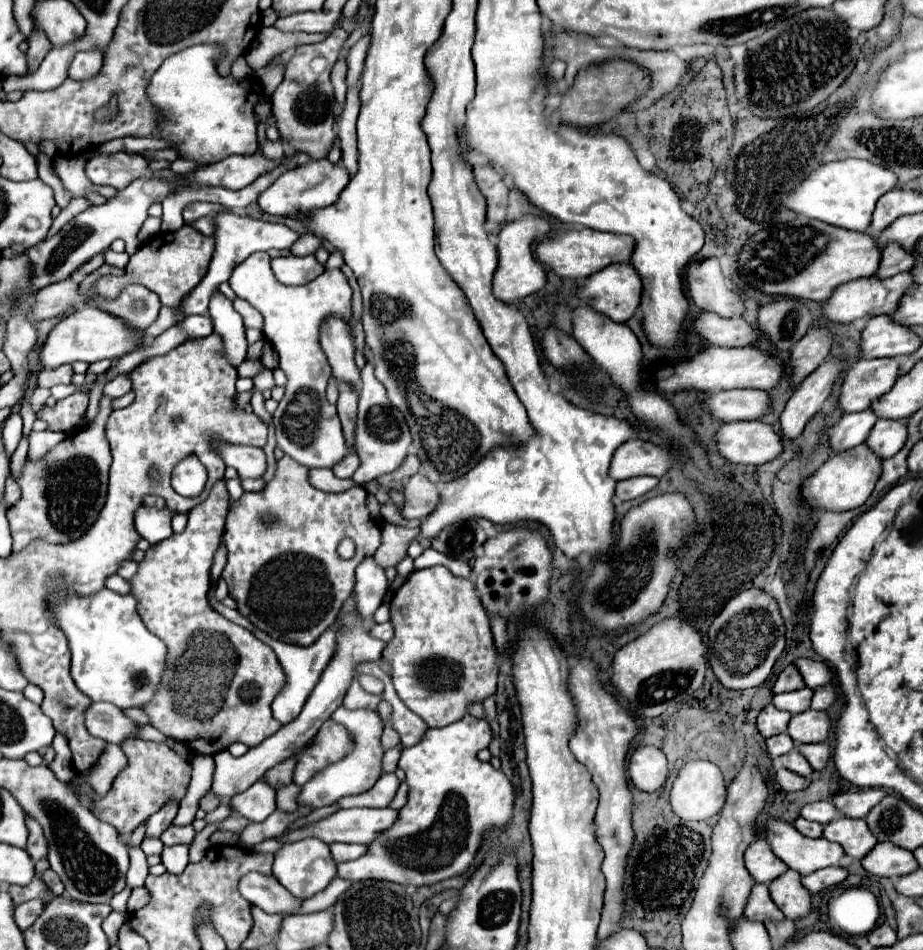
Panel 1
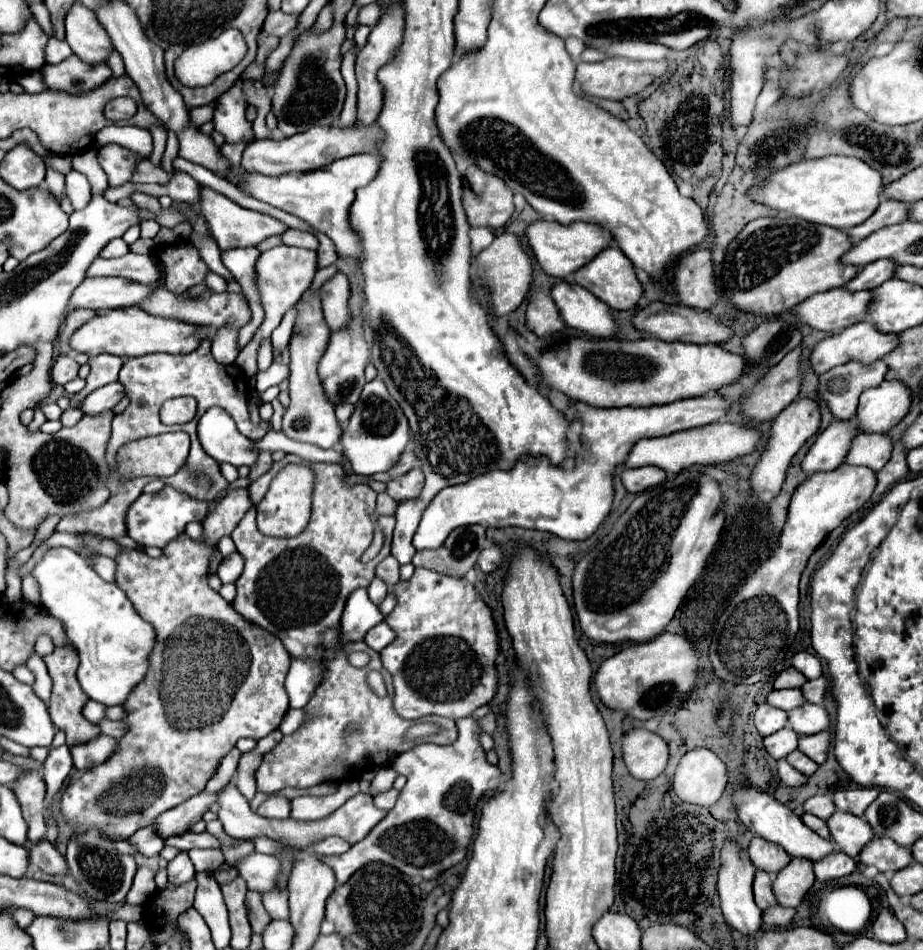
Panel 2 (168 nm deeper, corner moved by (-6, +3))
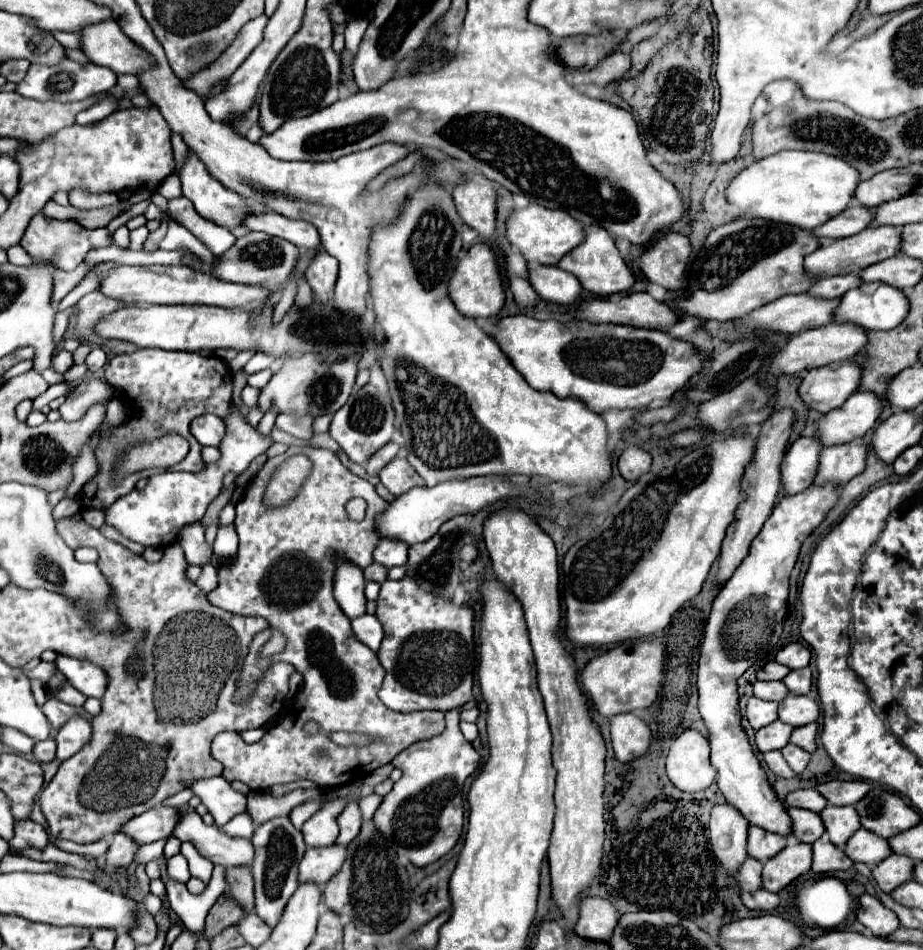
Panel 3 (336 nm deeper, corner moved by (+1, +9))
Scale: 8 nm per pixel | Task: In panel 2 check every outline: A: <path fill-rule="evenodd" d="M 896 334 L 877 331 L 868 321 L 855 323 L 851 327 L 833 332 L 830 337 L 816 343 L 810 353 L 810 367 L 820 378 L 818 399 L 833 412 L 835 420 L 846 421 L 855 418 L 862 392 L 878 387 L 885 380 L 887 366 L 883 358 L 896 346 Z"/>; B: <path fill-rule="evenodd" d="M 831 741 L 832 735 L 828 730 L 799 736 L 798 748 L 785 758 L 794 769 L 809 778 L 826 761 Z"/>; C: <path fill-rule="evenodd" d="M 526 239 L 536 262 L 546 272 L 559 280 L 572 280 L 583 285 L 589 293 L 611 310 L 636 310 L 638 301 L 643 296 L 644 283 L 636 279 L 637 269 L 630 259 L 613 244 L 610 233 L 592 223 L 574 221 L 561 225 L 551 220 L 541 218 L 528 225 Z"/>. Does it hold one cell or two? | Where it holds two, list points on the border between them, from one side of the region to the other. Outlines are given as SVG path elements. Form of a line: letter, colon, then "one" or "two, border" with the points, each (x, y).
A: two, border (882, 359), (879, 358), (868, 363), (849, 360), (818, 375)
B: two, border (796, 748), (807, 755), (818, 765)
C: two, border (613, 244), (602, 248), (589, 261), (578, 268), (570, 276), (571, 278)

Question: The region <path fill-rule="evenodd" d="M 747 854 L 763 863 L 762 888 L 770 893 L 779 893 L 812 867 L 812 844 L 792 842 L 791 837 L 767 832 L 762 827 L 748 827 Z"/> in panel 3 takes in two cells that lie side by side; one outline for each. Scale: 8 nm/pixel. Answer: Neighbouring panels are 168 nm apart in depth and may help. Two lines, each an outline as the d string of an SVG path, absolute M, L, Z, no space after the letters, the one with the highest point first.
M748 827L747 854L763 864L790 843L791 837L767 832L762 827Z
M793 841L763 864L762 888L777 894L811 867L812 844Z

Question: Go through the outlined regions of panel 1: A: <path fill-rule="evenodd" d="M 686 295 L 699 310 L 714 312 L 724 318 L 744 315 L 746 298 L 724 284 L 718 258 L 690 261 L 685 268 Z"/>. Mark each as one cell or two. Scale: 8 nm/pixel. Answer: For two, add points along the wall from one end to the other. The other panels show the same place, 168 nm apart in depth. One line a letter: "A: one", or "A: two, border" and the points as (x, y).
A: one

